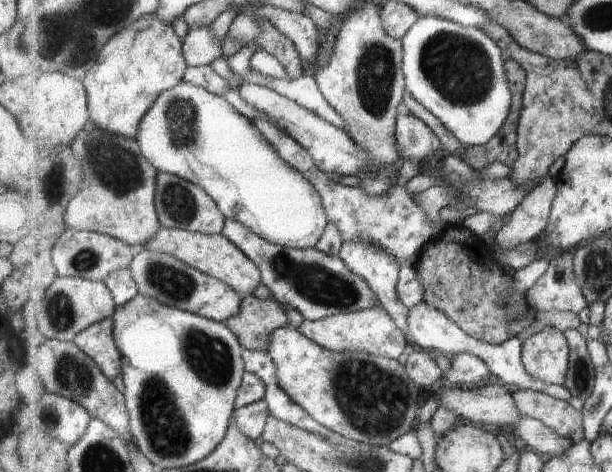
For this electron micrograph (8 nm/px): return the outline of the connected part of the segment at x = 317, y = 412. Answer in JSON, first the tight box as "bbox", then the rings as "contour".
{"bbox":[267,326,419,447],"contour":[[[293,326],[277,328],[267,350],[277,368],[279,386],[318,424],[339,434],[345,441],[385,447],[413,430],[419,410],[419,388],[396,359],[359,352],[332,352],[307,338]]]}

